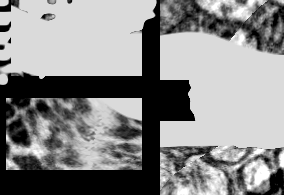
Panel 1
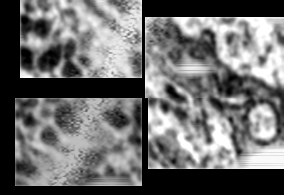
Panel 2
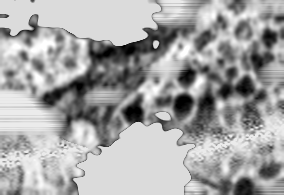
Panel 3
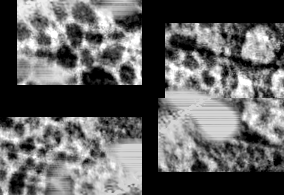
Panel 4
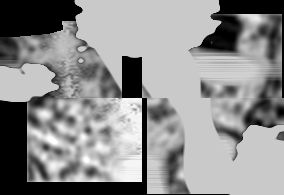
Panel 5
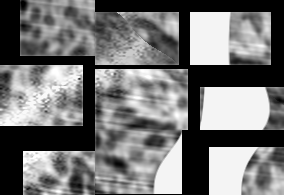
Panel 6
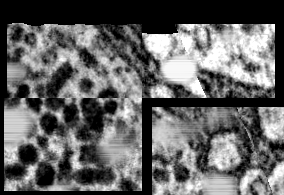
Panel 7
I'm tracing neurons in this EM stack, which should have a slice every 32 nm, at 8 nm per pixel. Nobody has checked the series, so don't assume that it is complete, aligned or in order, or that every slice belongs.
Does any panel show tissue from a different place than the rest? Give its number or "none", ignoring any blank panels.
5

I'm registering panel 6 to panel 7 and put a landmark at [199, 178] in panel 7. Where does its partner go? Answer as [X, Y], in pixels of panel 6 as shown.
[266, 166]

